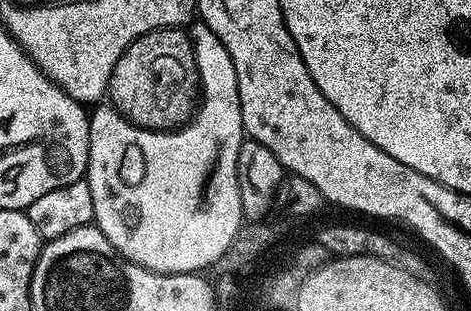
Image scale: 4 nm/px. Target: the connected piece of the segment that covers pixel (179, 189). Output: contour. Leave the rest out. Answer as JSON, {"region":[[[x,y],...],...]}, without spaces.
{"region":[[[200,20],[194,21],[191,26],[191,37],[193,41],[193,50],[195,56],[195,64],[197,65],[197,72],[200,78],[200,93],[203,97],[200,99],[199,109],[196,111],[195,119],[182,128],[176,129],[174,132],[158,132],[156,130],[146,130],[143,127],[135,126],[129,122],[124,115],[120,114],[109,104],[101,104],[96,107],[97,111],[92,111],[89,114],[89,163],[85,169],[84,181],[89,183],[91,188],[91,202],[94,204],[94,212],[92,221],[103,232],[103,236],[113,245],[114,251],[120,257],[124,258],[126,262],[134,262],[136,266],[141,266],[144,270],[153,270],[157,274],[191,274],[194,272],[205,272],[205,269],[214,262],[220,263],[222,257],[227,252],[228,246],[235,238],[238,229],[243,225],[243,215],[241,213],[241,193],[239,192],[239,180],[237,179],[237,161],[239,160],[239,148],[242,142],[246,141],[247,135],[245,133],[245,125],[243,124],[243,112],[239,108],[239,80],[235,76],[235,64],[231,64],[231,56],[227,52],[227,48],[223,48],[223,40],[219,40],[219,36],[215,36],[215,32],[211,32],[211,28],[207,28],[207,24]]]}

